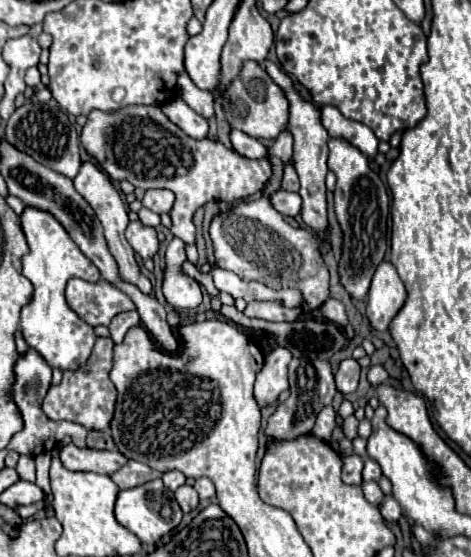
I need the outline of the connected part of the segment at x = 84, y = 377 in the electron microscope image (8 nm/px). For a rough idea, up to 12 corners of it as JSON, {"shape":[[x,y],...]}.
{"shape":[[96,339],[88,363],[50,387],[48,419],[106,431],[116,387],[112,339]]}

